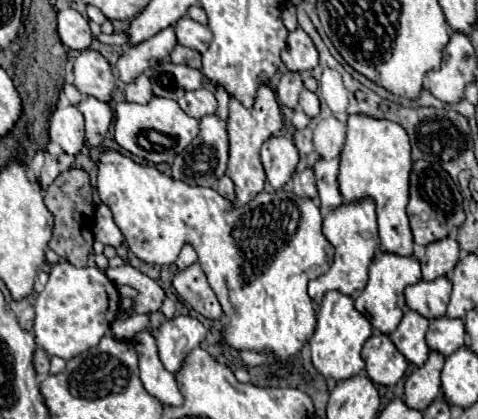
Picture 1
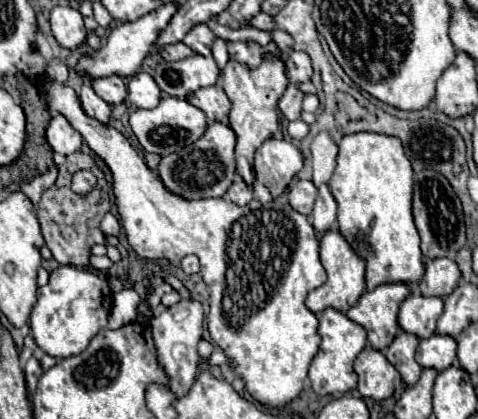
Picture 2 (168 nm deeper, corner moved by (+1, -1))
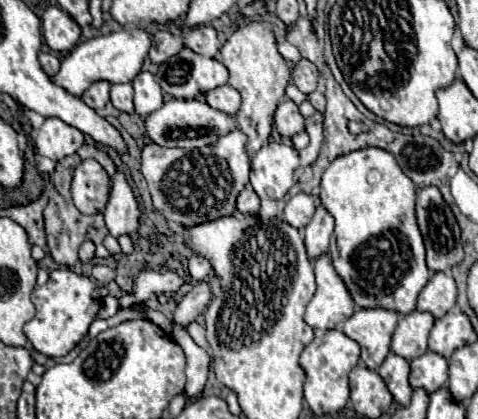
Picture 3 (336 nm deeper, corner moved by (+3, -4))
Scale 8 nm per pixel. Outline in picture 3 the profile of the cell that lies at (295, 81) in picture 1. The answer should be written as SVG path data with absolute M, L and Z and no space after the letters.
M285 98L277 106L277 112L275 112L275 130L283 138L291 138L291 136L295 136L295 134L305 130L305 118L301 116L301 112L299 112L295 102Z

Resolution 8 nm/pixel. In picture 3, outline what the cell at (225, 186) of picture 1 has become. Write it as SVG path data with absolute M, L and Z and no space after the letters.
M245 186L245 190L237 198L237 210L243 214L257 214L259 212L259 196L251 186Z

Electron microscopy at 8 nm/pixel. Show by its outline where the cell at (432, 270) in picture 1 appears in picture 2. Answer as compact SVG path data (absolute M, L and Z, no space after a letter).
M437 257L425 261L425 275L419 281L419 291L423 295L447 297L461 281L461 271L457 263L449 257Z

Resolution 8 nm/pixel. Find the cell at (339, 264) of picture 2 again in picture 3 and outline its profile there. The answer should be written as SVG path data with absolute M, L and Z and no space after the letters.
M327 254L319 256L313 264L315 268L315 296L307 304L305 322L313 330L333 330L339 328L355 310L355 304L343 284L343 280L337 276L337 272L331 266L331 260Z

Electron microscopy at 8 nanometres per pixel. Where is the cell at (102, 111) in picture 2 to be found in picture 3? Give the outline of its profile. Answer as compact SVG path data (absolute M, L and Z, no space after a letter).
M99 80L97 84L91 84L91 86L83 92L81 100L83 100L89 108L99 110L99 108L103 108L103 106L109 102L109 92L111 92L111 84L109 84L107 80Z

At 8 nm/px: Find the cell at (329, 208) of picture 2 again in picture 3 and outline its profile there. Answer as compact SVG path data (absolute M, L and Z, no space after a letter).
M319 206L313 220L303 230L303 240L305 240L309 260L315 260L317 256L327 254L331 234L333 234L333 218L325 212L323 206Z

